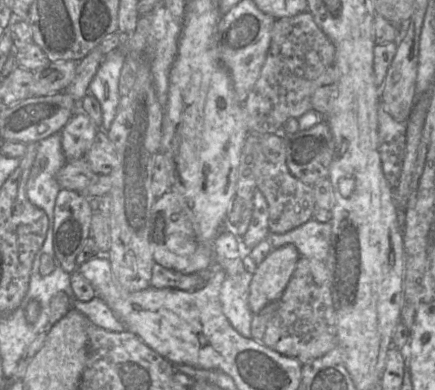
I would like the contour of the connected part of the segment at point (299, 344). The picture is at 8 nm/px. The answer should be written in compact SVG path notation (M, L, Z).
M300 256L281 296L254 314L251 333L253 339L280 354L296 358L302 365L332 350L337 345L336 314L326 263Z

